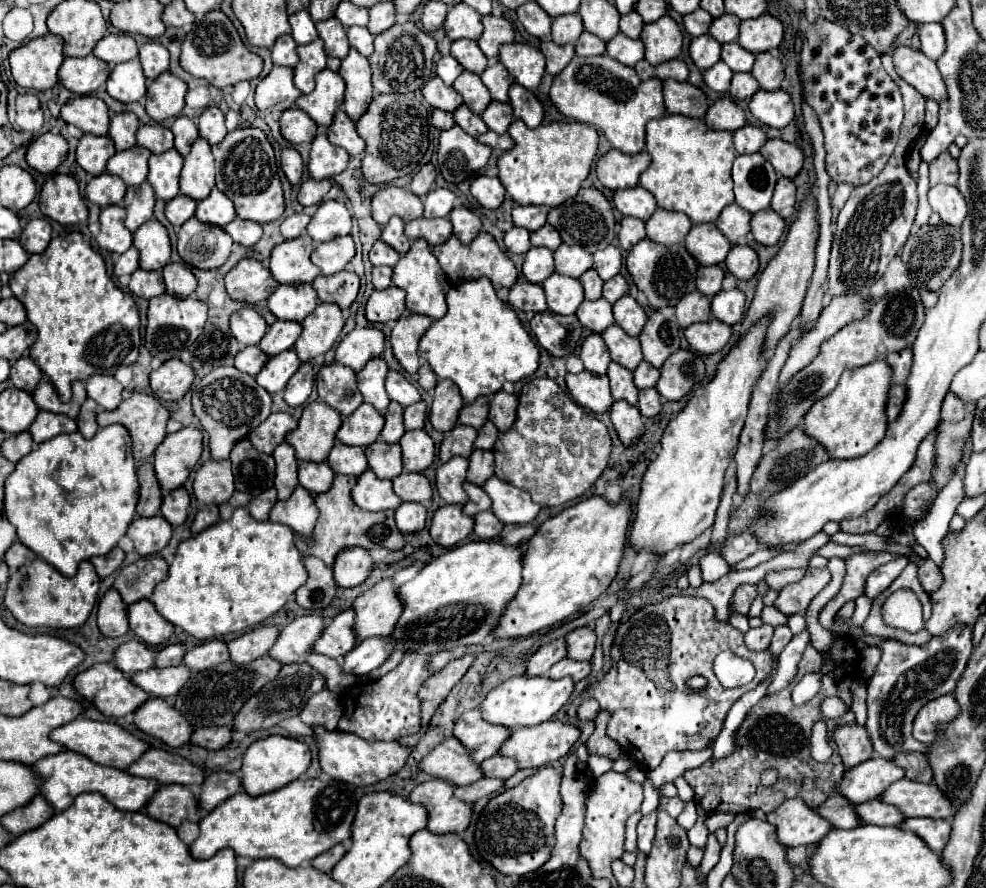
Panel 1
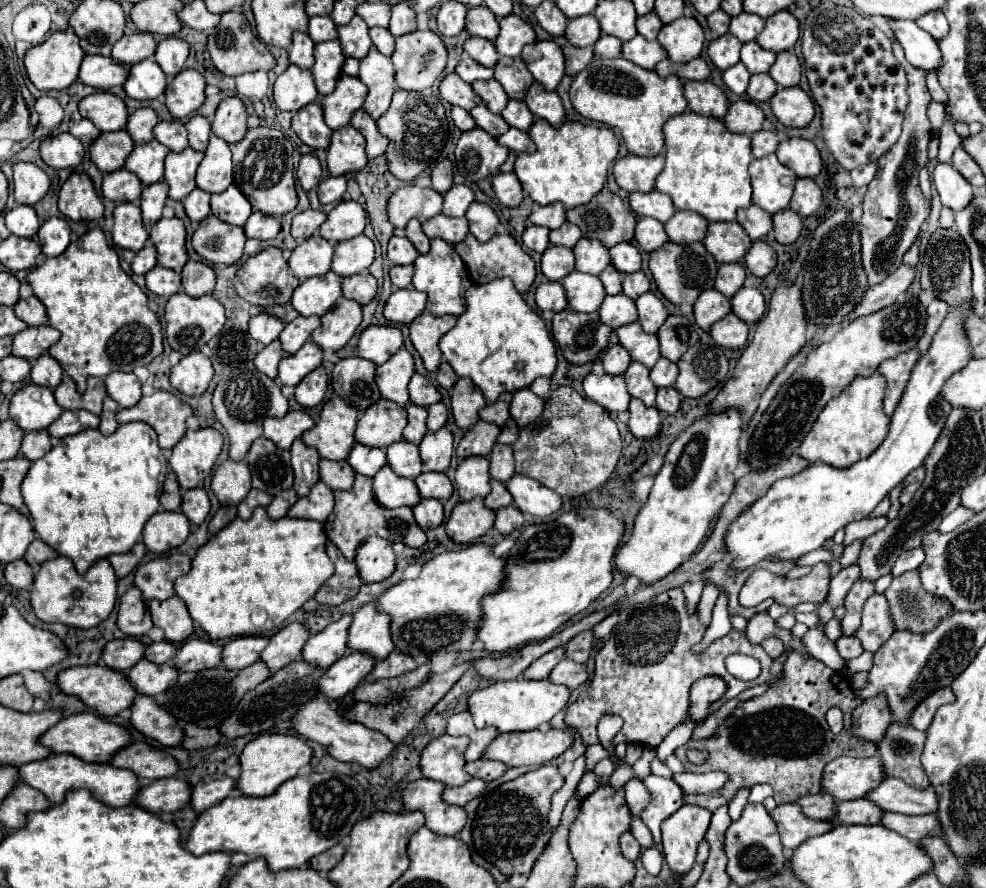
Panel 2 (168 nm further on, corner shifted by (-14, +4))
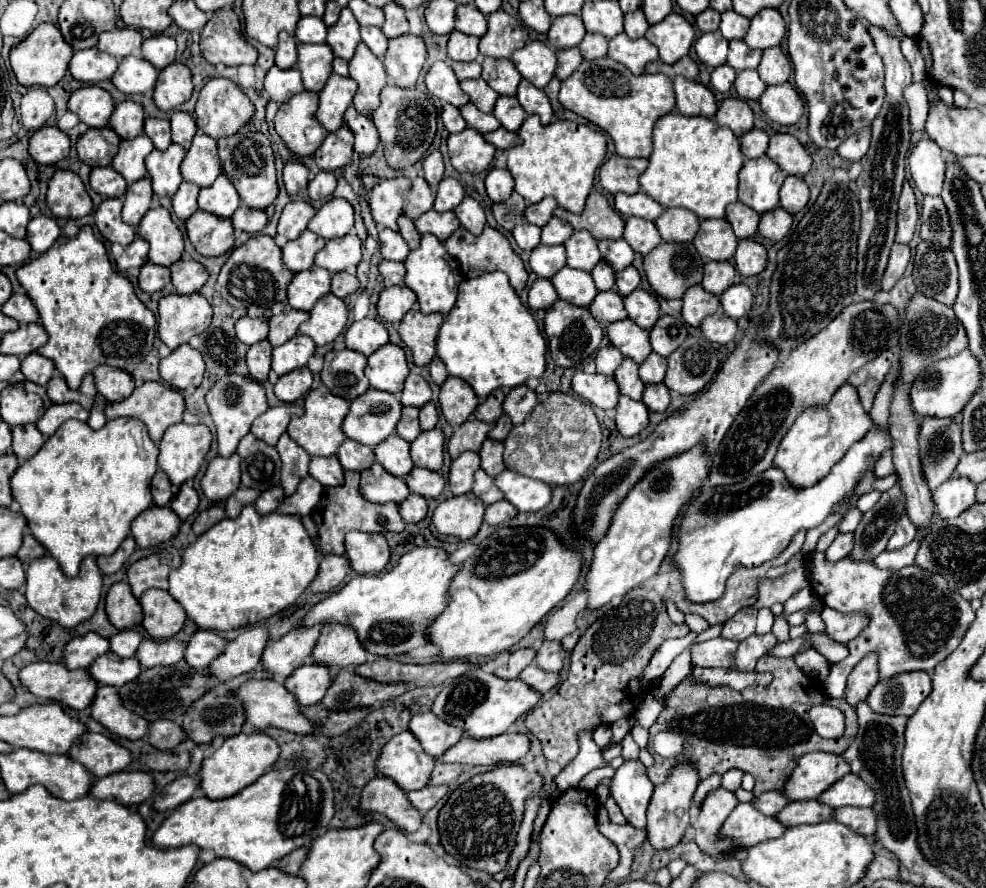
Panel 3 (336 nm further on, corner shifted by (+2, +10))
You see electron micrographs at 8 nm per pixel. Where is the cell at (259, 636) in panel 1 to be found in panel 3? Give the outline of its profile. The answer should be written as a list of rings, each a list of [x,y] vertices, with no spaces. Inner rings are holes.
[[[198,631],[186,647],[186,661],[194,669],[208,669],[208,665],[226,649],[228,641],[212,631]]]

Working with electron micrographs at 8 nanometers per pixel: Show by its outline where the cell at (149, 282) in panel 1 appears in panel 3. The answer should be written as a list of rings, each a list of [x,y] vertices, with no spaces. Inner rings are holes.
[[[146,263],[140,267],[140,275],[138,275],[138,285],[142,291],[146,293],[156,293],[162,291],[164,285],[170,283],[170,273],[168,267],[162,265],[154,265],[154,263]]]

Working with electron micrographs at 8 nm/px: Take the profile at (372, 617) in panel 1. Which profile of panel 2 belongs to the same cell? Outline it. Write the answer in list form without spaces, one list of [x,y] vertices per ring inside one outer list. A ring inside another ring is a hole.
[[[374,603],[362,605],[352,619],[348,629],[348,649],[372,655],[376,661],[386,659],[392,651],[390,639],[390,617],[376,611]]]

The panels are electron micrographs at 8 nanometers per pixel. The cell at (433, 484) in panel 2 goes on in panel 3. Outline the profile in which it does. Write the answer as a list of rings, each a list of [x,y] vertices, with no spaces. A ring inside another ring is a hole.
[[[414,467],[406,475],[406,485],[410,487],[412,493],[422,495],[426,499],[434,499],[434,497],[438,497],[442,493],[444,479],[436,471],[428,471],[428,469],[422,469],[422,467]]]

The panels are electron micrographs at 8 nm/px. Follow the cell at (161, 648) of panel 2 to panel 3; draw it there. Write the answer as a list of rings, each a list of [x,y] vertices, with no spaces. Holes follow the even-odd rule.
[[[134,629],[120,631],[120,633],[116,633],[116,635],[110,637],[112,651],[118,653],[120,657],[134,657],[142,641],[144,641],[144,635],[138,633],[138,631],[134,631]]]

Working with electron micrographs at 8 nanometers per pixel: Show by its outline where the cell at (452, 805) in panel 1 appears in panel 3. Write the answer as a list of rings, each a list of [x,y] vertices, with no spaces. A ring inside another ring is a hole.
[[[388,777],[372,779],[360,797],[360,807],[364,811],[376,811],[386,815],[396,827],[404,829],[406,833],[414,833],[420,829],[424,813],[418,811],[408,801],[408,793]]]

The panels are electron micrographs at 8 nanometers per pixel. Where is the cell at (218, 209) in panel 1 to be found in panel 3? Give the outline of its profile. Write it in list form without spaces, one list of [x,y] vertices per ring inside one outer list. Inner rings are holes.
[[[220,175],[214,181],[214,185],[200,189],[198,207],[202,211],[208,211],[208,213],[214,213],[220,217],[232,217],[232,213],[238,209],[238,205],[240,205],[238,191],[230,183],[230,179],[224,175]]]

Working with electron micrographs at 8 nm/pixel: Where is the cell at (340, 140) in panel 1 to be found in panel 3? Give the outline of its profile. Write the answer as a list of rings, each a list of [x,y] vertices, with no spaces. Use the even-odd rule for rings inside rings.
[[[348,107],[344,113],[344,123],[356,135],[356,141],[354,141],[356,153],[358,155],[374,153],[374,149],[378,145],[378,131],[376,131],[372,119],[366,115],[360,115],[354,107]]]

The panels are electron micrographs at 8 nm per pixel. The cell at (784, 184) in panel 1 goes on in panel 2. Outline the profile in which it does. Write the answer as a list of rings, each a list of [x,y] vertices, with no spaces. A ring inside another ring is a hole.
[[[798,179],[794,197],[790,201],[790,209],[796,211],[800,217],[814,215],[822,205],[822,189],[812,179]]]

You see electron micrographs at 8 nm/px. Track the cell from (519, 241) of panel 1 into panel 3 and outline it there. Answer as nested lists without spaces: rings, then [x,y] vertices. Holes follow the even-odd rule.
[[[526,221],[518,223],[514,227],[512,235],[514,235],[518,247],[524,249],[524,251],[532,251],[540,243],[540,227],[536,227],[532,223],[526,223]]]

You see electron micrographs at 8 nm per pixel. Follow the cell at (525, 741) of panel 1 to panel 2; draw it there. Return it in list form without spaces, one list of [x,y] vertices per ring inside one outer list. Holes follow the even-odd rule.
[[[566,729],[500,733],[484,751],[482,759],[502,761],[506,767],[544,765],[572,745],[572,733]]]

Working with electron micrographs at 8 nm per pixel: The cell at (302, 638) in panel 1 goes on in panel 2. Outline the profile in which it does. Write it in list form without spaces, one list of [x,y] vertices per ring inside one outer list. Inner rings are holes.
[[[290,623],[270,637],[270,645],[260,653],[260,661],[266,663],[270,671],[280,669],[300,657],[308,637],[310,633],[302,623]]]

